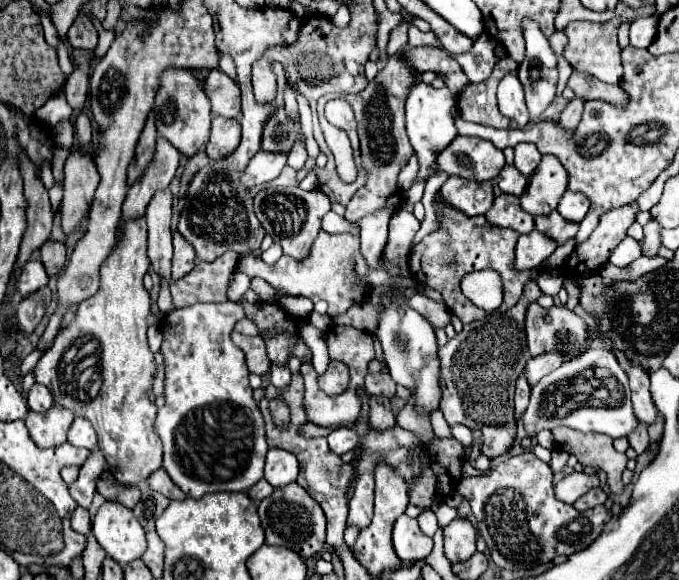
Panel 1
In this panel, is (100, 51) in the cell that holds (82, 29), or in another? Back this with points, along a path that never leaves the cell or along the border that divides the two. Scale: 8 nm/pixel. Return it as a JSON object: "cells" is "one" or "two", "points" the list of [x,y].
{"cells":"two","points":[[88,16],[92,21],[92,24],[95,26],[96,30],[98,30],[98,45],[93,51]]}

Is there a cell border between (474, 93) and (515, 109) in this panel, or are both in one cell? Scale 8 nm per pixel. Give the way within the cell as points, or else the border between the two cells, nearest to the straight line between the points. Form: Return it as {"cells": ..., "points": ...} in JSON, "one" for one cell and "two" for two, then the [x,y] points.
{"cells":"two","points":[[510,120],[508,118],[505,118],[499,112],[496,93],[498,90],[499,82],[505,76],[508,76],[509,74],[517,75]]}

